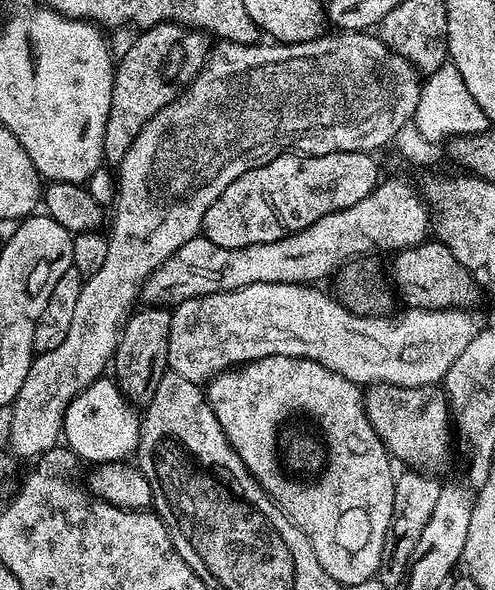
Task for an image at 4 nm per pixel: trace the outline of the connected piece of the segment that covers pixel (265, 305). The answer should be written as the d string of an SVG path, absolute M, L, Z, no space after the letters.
M255 283L246 285L237 291L223 291L222 293L210 293L202 297L187 299L181 303L175 304L172 311L172 320L170 321L170 349L168 350L168 366L178 377L186 377L186 381L197 385L207 384L216 378L217 375L223 375L229 369L239 368L245 363L252 363L256 359L265 359L271 355L285 355L286 357L298 357L299 359L313 359L318 365L330 369L345 384L360 385L356 383L366 383L365 385L390 383L393 386L404 387L422 387L439 384L444 378L444 374L462 357L462 349L470 345L470 341L476 336L478 324L471 319L469 312L464 309L453 309L451 311L426 311L423 309L405 310L405 315L400 315L397 319L384 319L388 317L377 317L376 315L356 315L348 310L339 298L331 294L323 295L321 288L316 285L305 285L303 283Z

